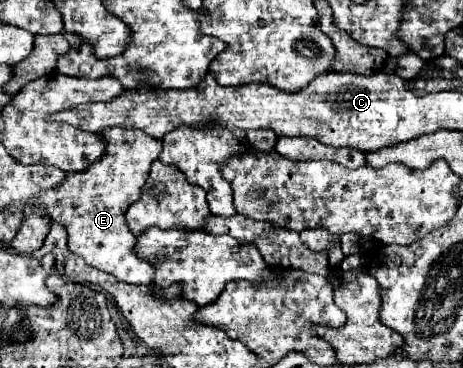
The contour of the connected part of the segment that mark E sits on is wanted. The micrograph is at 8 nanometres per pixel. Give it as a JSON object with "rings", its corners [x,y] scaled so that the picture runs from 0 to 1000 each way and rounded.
{"rings":[[[261,345],[227,351],[218,367],[235,383],[231,416],[197,448],[197,459],[149,470],[136,503],[93,524],[93,557],[102,557],[102,579],[110,579],[114,601],[132,601],[145,617],[153,688],[179,698],[188,720],[218,736],[222,715],[231,715],[227,742],[248,747],[257,764],[322,774],[330,769],[335,726],[287,688],[292,644],[274,617],[270,579],[274,563],[305,535],[326,443],[348,421],[352,383],[330,378],[309,356]]]}

